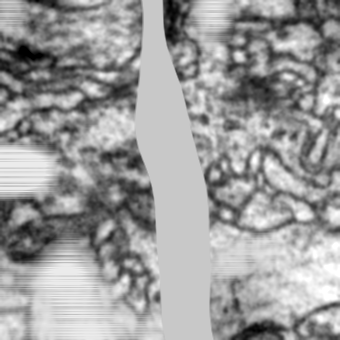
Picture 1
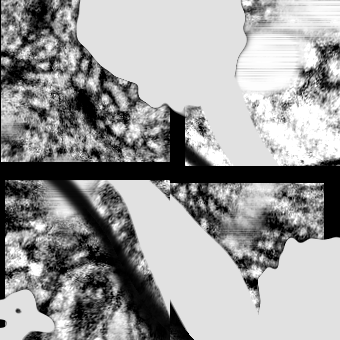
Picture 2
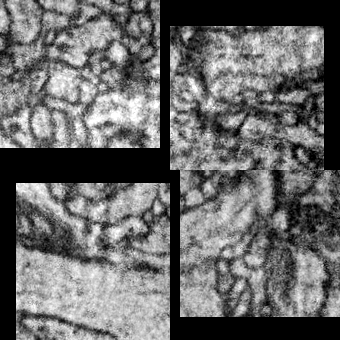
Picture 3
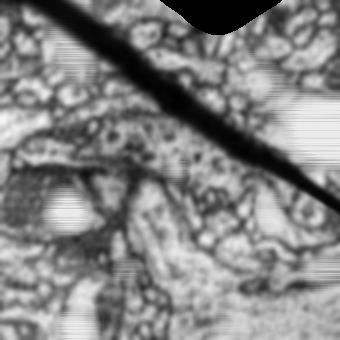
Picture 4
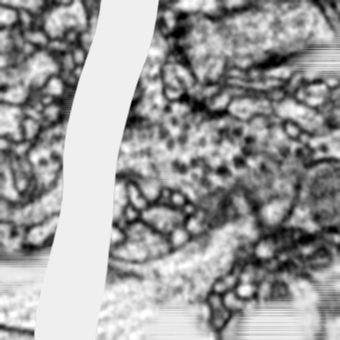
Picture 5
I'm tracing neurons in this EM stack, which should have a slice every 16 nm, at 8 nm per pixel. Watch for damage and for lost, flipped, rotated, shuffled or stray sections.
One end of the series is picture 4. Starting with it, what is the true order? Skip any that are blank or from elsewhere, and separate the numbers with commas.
4, 3, 5, 1, 2

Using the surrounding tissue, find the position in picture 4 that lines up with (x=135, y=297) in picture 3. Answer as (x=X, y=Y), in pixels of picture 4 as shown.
(x=261, y=316)

